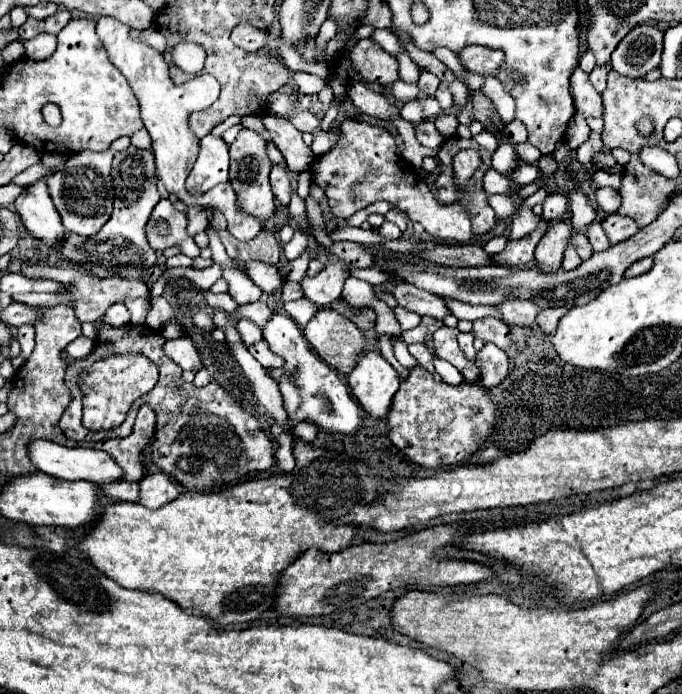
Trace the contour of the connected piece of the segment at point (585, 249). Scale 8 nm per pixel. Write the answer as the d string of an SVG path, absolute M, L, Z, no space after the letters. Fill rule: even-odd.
M575 232L575 234L569 238L569 244L573 244L573 246L575 246L575 250L577 250L577 254L581 256L581 260L591 258L593 250L591 250L591 244L589 244L589 240L587 240L587 236L585 236L585 234Z

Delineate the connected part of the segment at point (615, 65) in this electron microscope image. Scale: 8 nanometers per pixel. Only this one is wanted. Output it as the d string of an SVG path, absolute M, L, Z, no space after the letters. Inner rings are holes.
M653 24L635 26L613 50L611 68L627 78L643 78L659 66L663 32Z

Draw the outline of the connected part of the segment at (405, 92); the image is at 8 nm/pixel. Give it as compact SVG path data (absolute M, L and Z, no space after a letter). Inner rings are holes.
M395 82L391 86L391 96L397 100L395 106L401 106L405 100L417 98L417 84L407 84L407 82Z

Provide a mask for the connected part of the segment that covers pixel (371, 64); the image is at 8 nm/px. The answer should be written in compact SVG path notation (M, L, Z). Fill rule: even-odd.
M371 38L359 40L351 50L351 62L359 70L359 74L381 86L391 86L399 80L399 64L395 56L385 52L377 42Z

